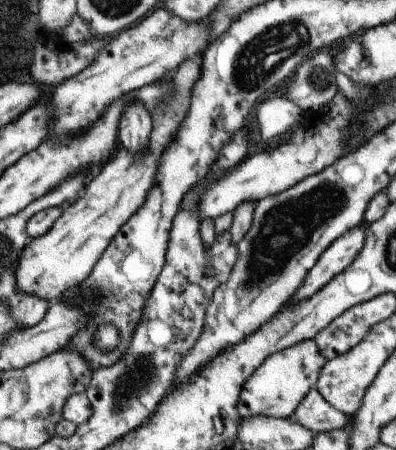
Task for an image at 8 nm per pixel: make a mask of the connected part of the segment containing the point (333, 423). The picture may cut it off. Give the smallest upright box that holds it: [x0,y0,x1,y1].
[291,387,347,434]

